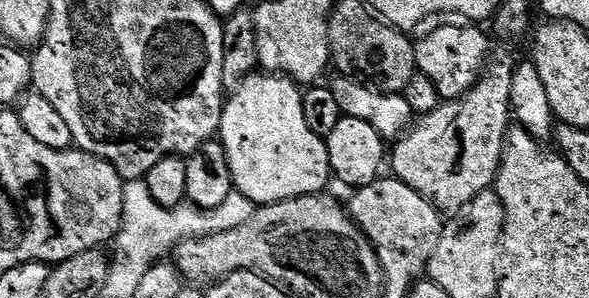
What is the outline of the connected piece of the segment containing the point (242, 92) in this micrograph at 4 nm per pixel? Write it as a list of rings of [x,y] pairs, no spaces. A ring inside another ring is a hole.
[[[253,73],[227,96],[218,132],[230,165],[233,188],[254,205],[318,195],[333,178],[328,144],[306,125],[301,88],[291,79]]]

